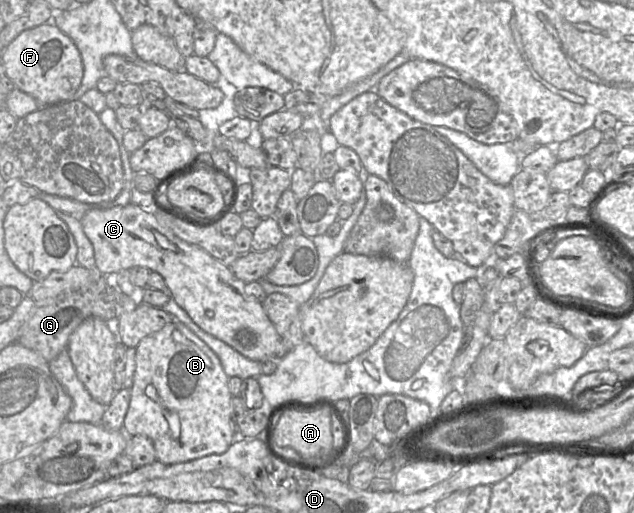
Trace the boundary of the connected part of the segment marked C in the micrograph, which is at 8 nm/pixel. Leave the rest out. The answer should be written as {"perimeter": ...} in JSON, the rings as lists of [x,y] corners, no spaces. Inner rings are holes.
{"perimeter":[[[129,203],[110,209],[92,209],[81,218],[83,231],[93,245],[95,268],[103,275],[115,275],[121,270],[142,266],[159,273],[166,282],[170,298],[186,311],[190,318],[203,331],[225,342],[250,360],[263,362],[280,359],[288,351],[268,318],[262,303],[245,292],[245,284],[238,279],[229,266],[226,266],[198,246],[191,245],[171,230],[164,227],[156,218],[154,209],[143,209]]]}

